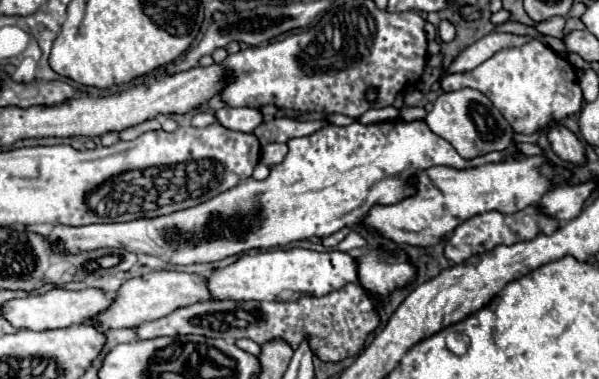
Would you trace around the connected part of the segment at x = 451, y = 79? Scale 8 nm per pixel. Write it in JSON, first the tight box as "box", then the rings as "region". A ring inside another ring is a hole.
{"box":[441,40,583,134],"region":[[[533,40],[521,48],[507,48],[485,60],[471,72],[451,74],[441,80],[443,92],[455,92],[461,88],[475,88],[489,96],[493,106],[511,122],[515,132],[533,134],[549,126],[549,122],[561,122],[565,116],[573,116],[581,110],[583,92],[577,82],[575,68],[549,46]]]}

